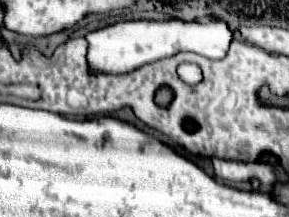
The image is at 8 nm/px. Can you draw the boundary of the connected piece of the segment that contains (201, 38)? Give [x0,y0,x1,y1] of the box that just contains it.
[86,20,232,74]

